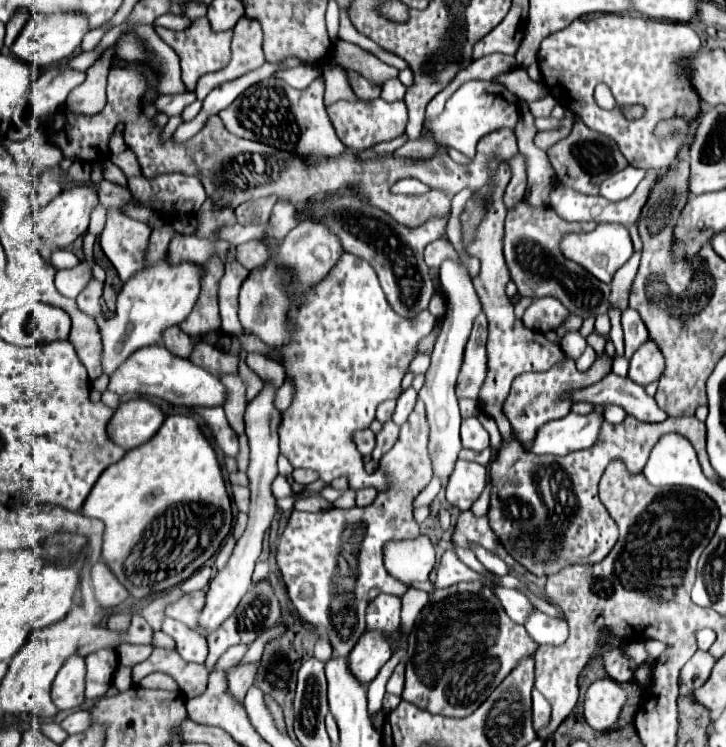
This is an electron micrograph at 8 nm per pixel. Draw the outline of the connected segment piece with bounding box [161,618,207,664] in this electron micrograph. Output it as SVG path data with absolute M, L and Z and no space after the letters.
M165 618L161 631L171 636L183 660L203 664L207 658L207 640L199 638L194 631L183 623L171 618Z

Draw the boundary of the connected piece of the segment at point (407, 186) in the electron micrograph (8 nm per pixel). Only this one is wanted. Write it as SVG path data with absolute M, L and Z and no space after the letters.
M401 178L391 186L393 194L413 194L413 196L417 196L417 194L425 194L429 190L431 188L423 182L419 182L417 178Z

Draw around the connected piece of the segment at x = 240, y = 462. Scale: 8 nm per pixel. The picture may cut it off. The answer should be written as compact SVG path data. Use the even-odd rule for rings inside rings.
M245 433L238 436L239 440L239 453L236 458L237 466L240 471L247 472L249 465L250 449L248 439Z

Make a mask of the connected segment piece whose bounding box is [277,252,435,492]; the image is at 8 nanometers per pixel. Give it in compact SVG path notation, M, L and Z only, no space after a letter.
M349 252L341 256L341 260L323 282L309 290L303 302L305 304L301 308L291 312L291 320L295 324L295 336L291 344L283 350L277 350L277 354L285 358L285 370L289 376L293 376L295 382L293 404L289 406L289 410L283 412L279 426L281 454L287 456L293 468L315 470L327 484L331 484L331 480L339 476L345 476L351 490L375 488L377 492L387 492L389 480L380 468L372 474L365 472L363 456L353 442L353 434L371 426L371 422L375 420L375 410L381 402L391 398L395 400L399 396L401 380L413 358L415 346L433 330L435 318L429 312L421 312L415 320L397 316L385 300L371 264Z

